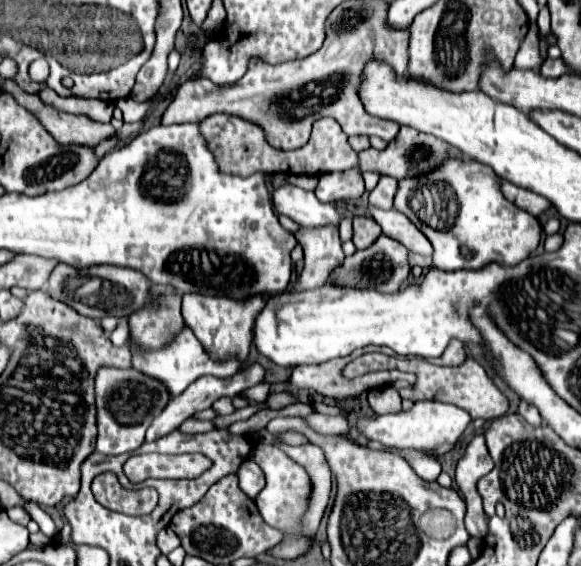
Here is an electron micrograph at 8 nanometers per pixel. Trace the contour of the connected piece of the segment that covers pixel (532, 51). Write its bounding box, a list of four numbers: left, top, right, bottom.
[515,26,545,70]

